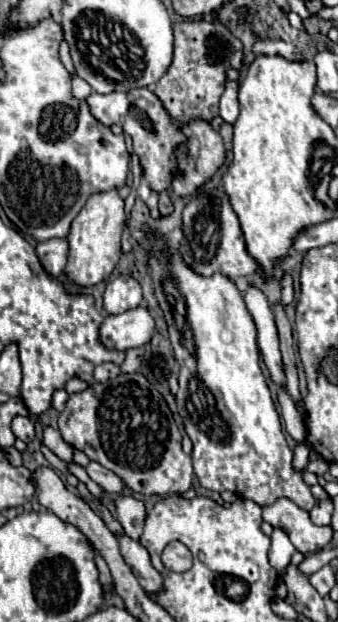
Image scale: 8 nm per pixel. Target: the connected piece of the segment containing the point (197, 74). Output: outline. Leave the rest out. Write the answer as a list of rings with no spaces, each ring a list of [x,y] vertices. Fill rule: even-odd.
[[[179,22],[173,26],[175,32],[175,54],[169,70],[157,82],[155,94],[167,108],[173,120],[189,122],[193,118],[203,118],[211,122],[219,114],[219,98],[225,88],[225,70],[229,66],[241,68],[243,46],[241,42],[221,24],[221,22]]]

